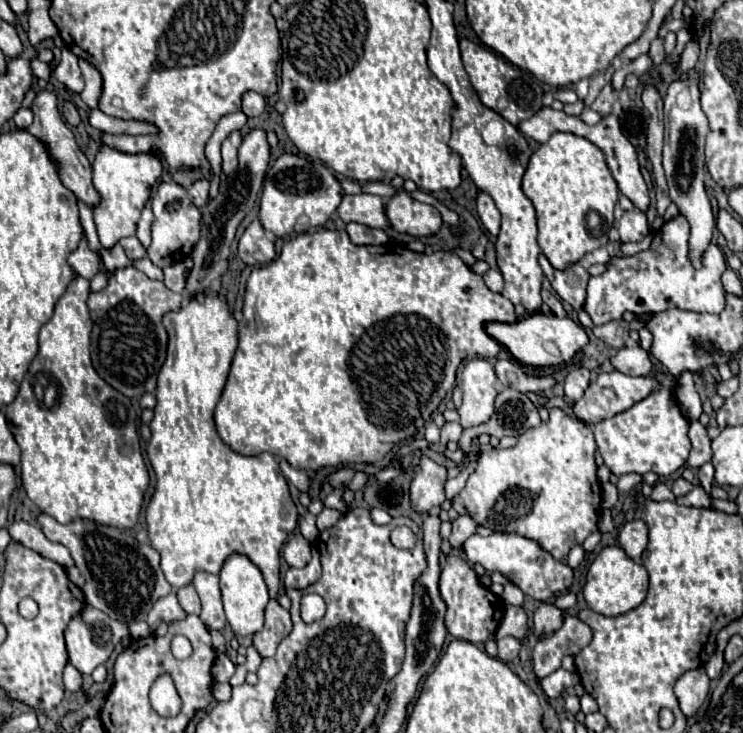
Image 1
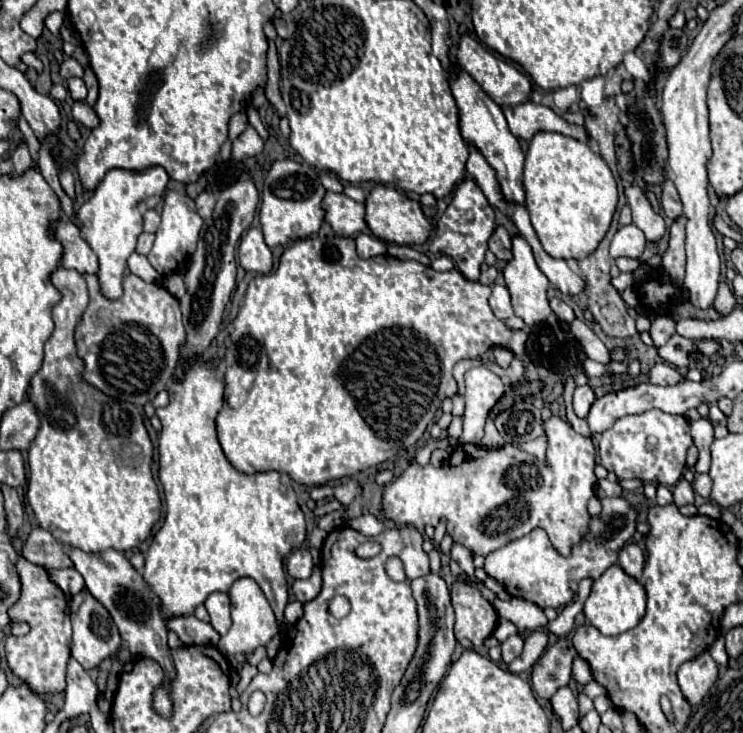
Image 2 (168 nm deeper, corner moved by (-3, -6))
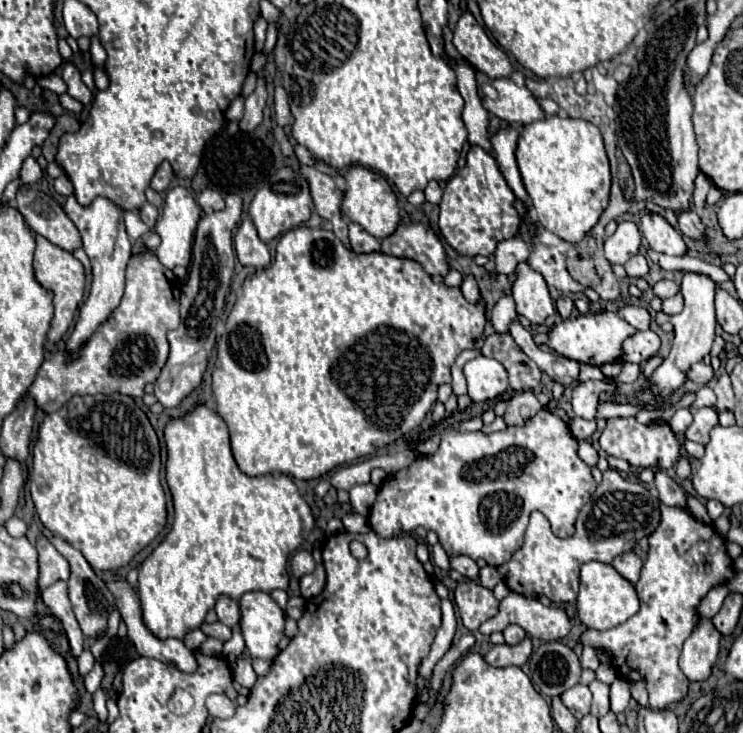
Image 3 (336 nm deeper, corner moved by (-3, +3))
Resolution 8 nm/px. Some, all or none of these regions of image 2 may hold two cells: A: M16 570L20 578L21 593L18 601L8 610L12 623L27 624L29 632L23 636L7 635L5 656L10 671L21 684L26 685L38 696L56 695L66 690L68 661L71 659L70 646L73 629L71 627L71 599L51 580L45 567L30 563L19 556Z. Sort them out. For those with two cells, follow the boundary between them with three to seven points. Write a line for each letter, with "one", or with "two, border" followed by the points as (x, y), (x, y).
A: one

